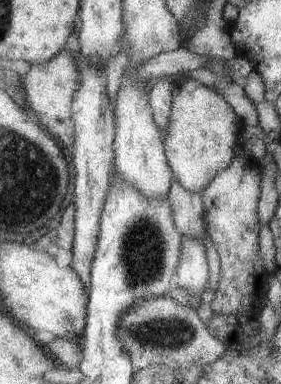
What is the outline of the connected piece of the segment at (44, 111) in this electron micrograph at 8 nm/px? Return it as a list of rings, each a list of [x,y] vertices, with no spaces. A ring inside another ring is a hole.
[[[65,50],[45,63],[31,65],[25,74],[19,75],[29,118],[70,152],[74,135],[74,122],[71,118],[72,94],[78,89],[79,77],[78,64]]]

